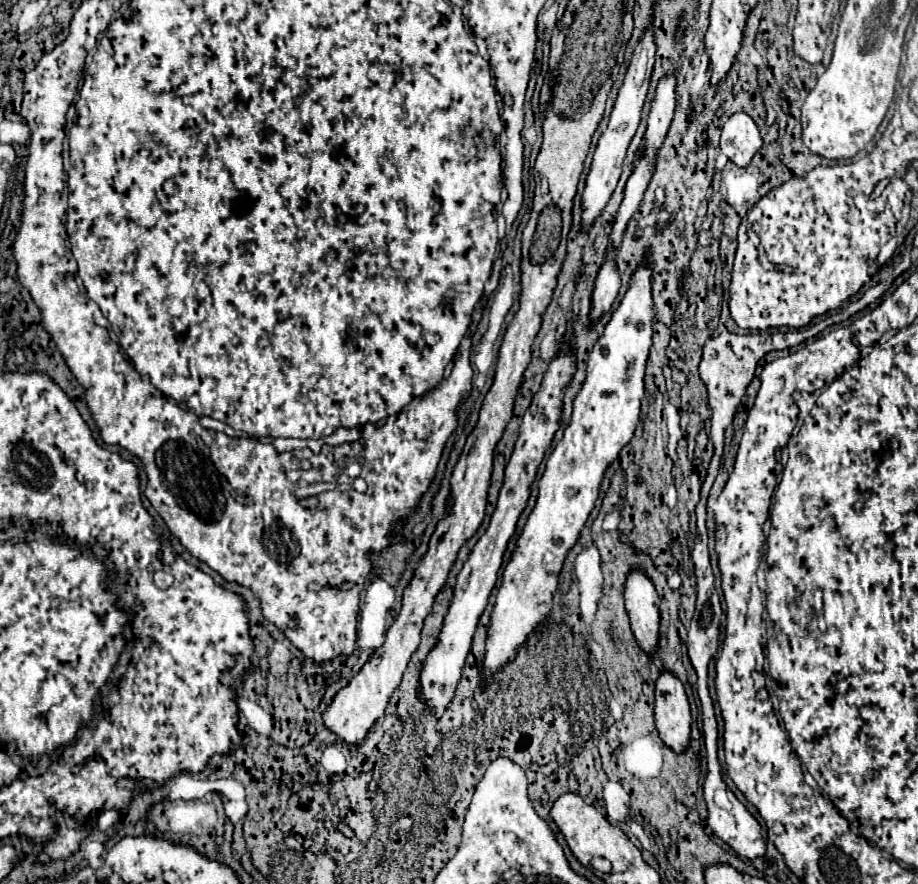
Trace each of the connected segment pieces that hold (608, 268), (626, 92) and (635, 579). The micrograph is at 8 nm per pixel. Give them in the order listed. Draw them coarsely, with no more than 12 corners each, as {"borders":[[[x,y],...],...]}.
{"borders":[[[612,247],[598,271],[592,295],[592,321],[612,307],[620,275],[612,261]],[[646,29],[594,151],[584,189],[584,229],[622,175],[656,59]],[[644,569],[628,571],[624,599],[634,637],[650,653],[660,597]]]}

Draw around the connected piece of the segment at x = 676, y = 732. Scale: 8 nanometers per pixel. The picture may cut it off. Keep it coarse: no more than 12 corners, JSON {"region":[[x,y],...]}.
{"region":[[668,669],[656,679],[654,719],[660,739],[684,751],[690,703]]}

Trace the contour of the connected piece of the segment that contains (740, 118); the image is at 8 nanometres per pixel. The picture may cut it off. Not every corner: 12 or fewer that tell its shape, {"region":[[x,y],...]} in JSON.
{"region":[[734,113],[720,137],[722,153],[748,167],[762,137],[746,113]]}

